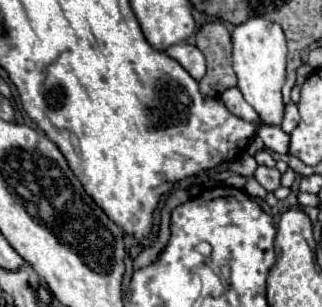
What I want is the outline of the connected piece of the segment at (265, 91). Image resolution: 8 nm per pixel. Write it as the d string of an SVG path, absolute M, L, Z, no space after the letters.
M251 17L233 29L233 69L237 73L237 87L265 125L281 125L283 121L285 103L281 89L285 85L285 57L287 43L277 23Z

